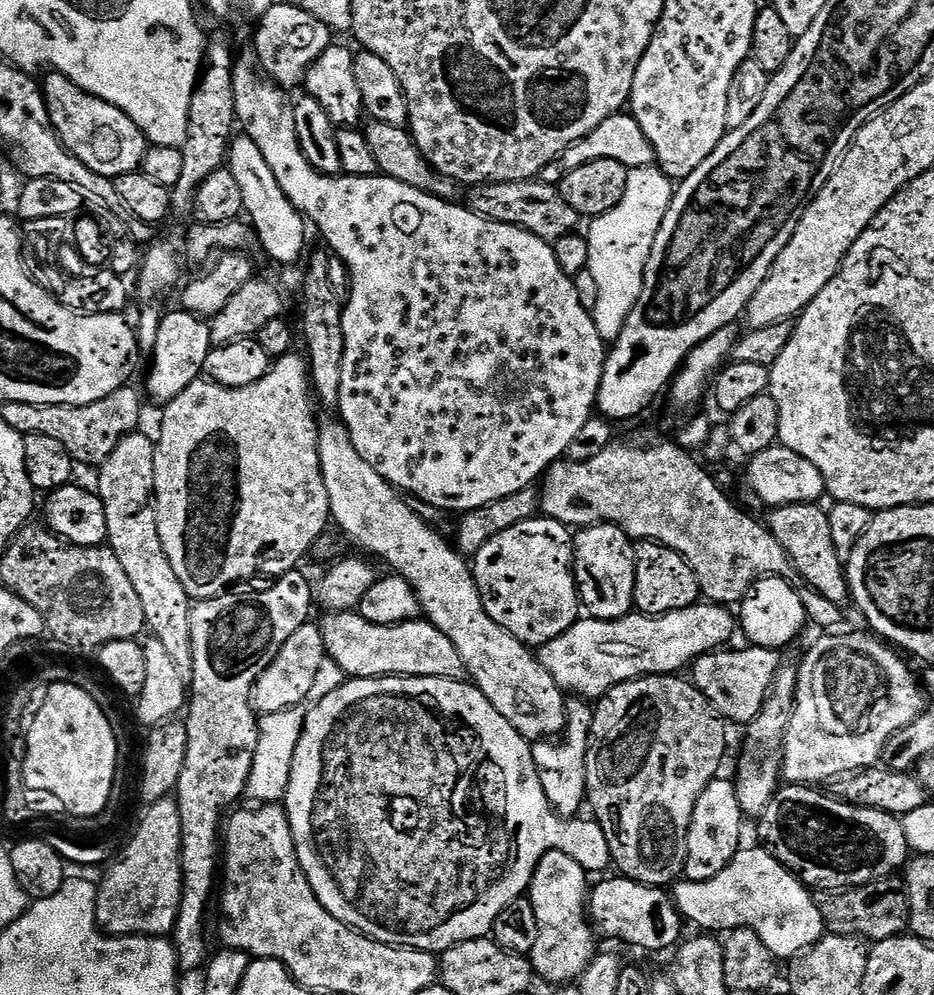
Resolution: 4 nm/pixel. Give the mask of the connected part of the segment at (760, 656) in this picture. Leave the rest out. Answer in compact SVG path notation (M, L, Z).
M743 647L736 648L733 652L717 650L699 656L690 665L690 679L725 721L733 725L736 723L747 726L762 710L764 699L768 696L777 670L780 669L782 657L780 657L781 653L774 648Z

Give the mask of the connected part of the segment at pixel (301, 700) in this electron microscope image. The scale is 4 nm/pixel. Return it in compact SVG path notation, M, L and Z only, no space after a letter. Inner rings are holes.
M309 622L298 626L298 630L294 630L294 634L286 638L286 646L278 650L278 658L270 662L270 666L252 687L253 708L260 716L270 716L282 710L301 707L308 700L310 690L314 686L314 677L317 676L325 658L324 639L319 623Z

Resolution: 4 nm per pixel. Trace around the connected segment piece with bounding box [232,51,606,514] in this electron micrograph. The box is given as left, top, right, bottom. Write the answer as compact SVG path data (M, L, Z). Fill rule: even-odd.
M251 51L244 52L241 56L239 53L232 69L232 85L236 118L243 135L248 136L254 146L258 146L258 150L262 150L262 158L266 158L278 186L282 186L282 194L290 198L292 205L305 218L316 223L317 230L332 247L331 251L348 267L350 287L342 314L346 354L342 354L342 390L338 416L354 442L354 450L358 450L358 454L362 454L362 458L366 458L366 462L370 462L370 466L374 466L374 470L378 470L378 474L382 474L382 478L386 478L386 482L393 488L409 497L417 496L422 503L429 504L432 508L441 508L444 512L463 514L498 502L510 494L518 494L518 490L523 488L533 487L548 471L549 466L567 453L570 441L592 419L606 359L606 342L598 334L598 326L594 326L591 311L582 306L582 301L578 299L575 279L566 275L562 266L558 266L552 244L518 226L482 218L463 203L456 204L452 200L431 196L429 192L414 190L414 186L406 186L406 182L398 182L383 174L322 174L314 170L314 166L310 166L306 154L302 154L300 149L294 122L293 97L288 97L291 95L285 89L262 74L258 60Z

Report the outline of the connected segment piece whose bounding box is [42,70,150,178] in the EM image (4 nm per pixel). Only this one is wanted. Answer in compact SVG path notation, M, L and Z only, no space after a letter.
M52 70L42 80L42 91L50 122L58 138L82 166L90 166L94 174L115 178L122 174L141 171L144 155L148 153L150 141L138 125L110 102L82 90L61 72Z

